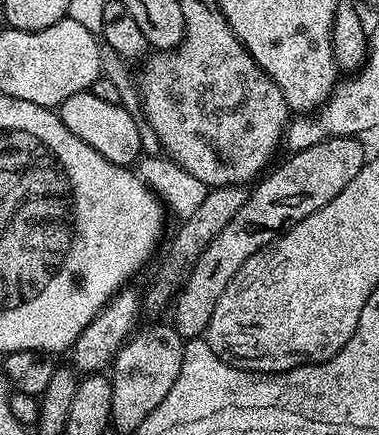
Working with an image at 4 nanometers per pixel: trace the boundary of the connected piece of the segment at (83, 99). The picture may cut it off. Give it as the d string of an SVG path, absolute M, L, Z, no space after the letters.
M89 90L73 93L73 97L59 104L57 114L65 129L73 133L73 137L81 137L85 145L97 149L97 153L113 161L113 165L131 167L138 164L141 158L139 150L143 147L143 135L139 132L140 120L135 120L125 108L123 103L104 101Z

